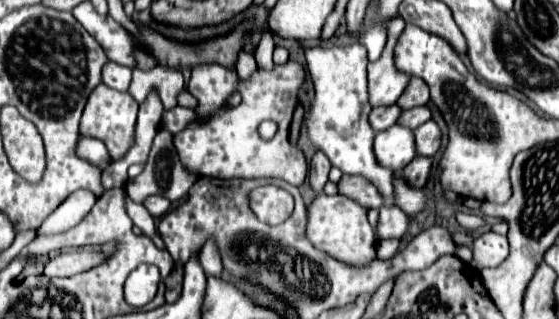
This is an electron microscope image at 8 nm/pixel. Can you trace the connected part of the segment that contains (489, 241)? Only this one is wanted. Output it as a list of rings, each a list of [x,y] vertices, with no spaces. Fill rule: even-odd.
[[[487,231],[475,239],[473,247],[473,267],[495,267],[501,265],[503,259],[509,255],[509,241],[503,235]]]

